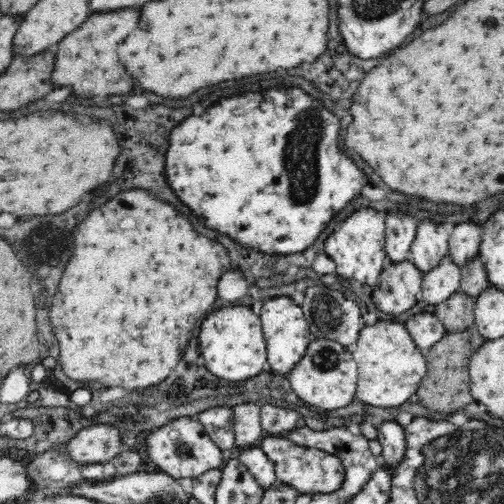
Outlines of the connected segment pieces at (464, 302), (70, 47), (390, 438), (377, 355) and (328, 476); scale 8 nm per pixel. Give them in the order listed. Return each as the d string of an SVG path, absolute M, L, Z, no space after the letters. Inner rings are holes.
M456 290L450 298L435 305L435 315L449 333L466 331L474 325L473 310L476 296Z
M122 8L112 12L96 12L92 14L78 30L66 35L55 49L56 62L52 76L56 86L72 86L78 96L102 96L102 94L124 94L132 90L134 80L128 70L120 64L118 46L124 38L138 28L140 12L136 8Z
M384 420L376 426L376 439L382 445L380 461L383 464L396 464L404 456L404 428L400 427L394 420Z
M378 320L372 325L366 324L360 332L352 356L358 362L356 398L372 406L405 407L426 376L427 362L424 353L416 348L416 343L410 338L406 326L398 322Z
M264 435L259 446L263 448L268 458L273 462L277 480L292 486L300 493L315 496L318 493L336 492L342 488L345 482L343 464L332 453L296 444L288 439L286 435Z

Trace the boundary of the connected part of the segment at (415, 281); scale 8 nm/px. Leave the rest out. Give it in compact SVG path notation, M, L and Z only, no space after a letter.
M410 258L393 262L383 268L372 288L372 300L386 314L402 314L420 297L423 272Z

